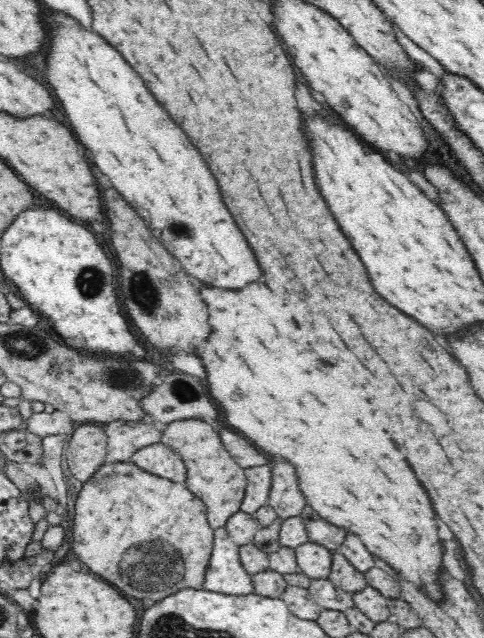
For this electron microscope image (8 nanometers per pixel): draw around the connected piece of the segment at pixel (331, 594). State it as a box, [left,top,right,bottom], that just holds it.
[308,578,354,612]

